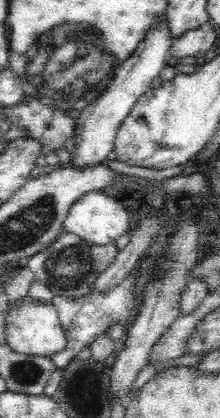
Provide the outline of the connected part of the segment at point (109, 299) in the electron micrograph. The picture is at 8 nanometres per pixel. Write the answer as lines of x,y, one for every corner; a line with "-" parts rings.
138,267
123,279
123,282
110,291
89,292
86,295
79,296
78,298
63,299
61,295
54,296
53,306
57,309
60,325
63,328
66,343
64,350
58,351
56,354
51,354
49,359
53,362
56,369
60,370
68,366
71,360
84,349
90,347
98,335
104,333
106,327
116,324
124,325
128,321
128,317
134,313
136,307
136,295
134,291
134,279
138,275

